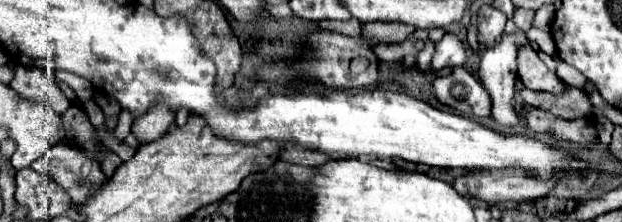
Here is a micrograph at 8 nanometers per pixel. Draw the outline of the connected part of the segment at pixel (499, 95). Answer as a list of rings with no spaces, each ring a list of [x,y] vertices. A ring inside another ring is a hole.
[[[523,29],[503,33],[501,41],[497,45],[489,47],[481,55],[481,63],[479,63],[479,71],[477,71],[479,77],[483,79],[485,89],[489,91],[489,95],[493,99],[491,115],[501,125],[515,125],[517,123],[517,115],[515,115],[515,109],[513,109],[513,91],[515,91],[515,81],[517,81],[517,53],[519,53],[521,43],[527,43],[527,37],[525,37]]]

